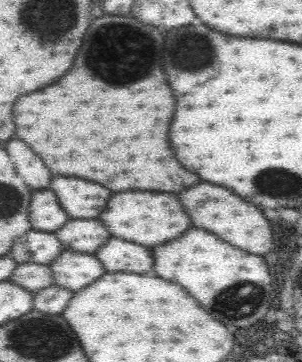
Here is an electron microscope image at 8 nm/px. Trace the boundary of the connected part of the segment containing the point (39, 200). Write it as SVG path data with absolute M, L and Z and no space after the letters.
M49 189L35 191L30 201L29 223L35 231L54 233L70 220L67 212L59 207L55 193L51 193Z

